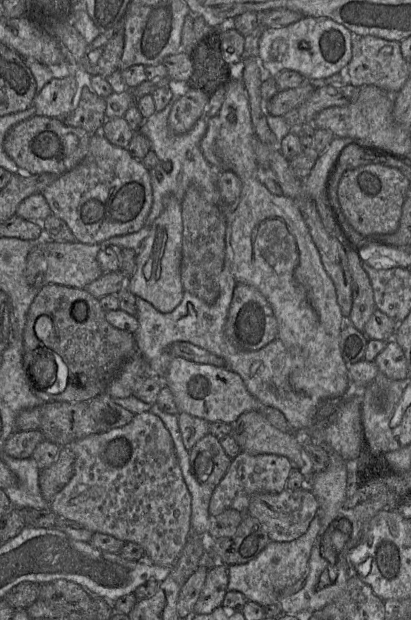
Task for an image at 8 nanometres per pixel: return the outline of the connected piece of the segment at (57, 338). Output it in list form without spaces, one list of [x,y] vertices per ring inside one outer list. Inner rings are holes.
[[[45,284],[39,290],[27,312],[23,332],[23,348],[26,353],[26,372],[33,361],[34,352],[42,348],[59,362],[64,369],[64,389],[46,402],[89,402],[105,393],[112,379],[124,363],[138,352],[134,334],[112,326],[105,317],[99,299],[84,288],[60,284]],[[39,316],[48,316],[53,325],[49,339],[40,340],[34,332]]]

